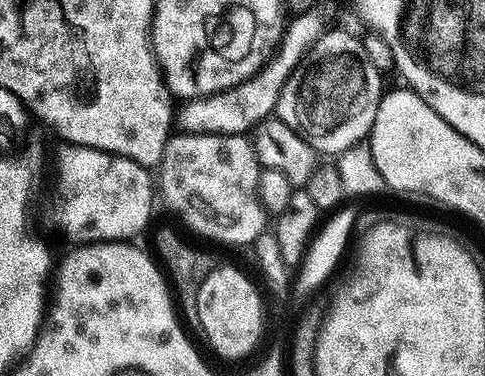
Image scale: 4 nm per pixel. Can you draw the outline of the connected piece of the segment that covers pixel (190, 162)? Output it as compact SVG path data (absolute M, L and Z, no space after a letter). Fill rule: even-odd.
M179 132L166 142L164 155L156 166L156 193L161 204L163 201L192 232L210 241L219 241L222 245L250 247L261 238L268 225L268 215L258 201L259 172L258 156L254 153L249 136L237 133Z

